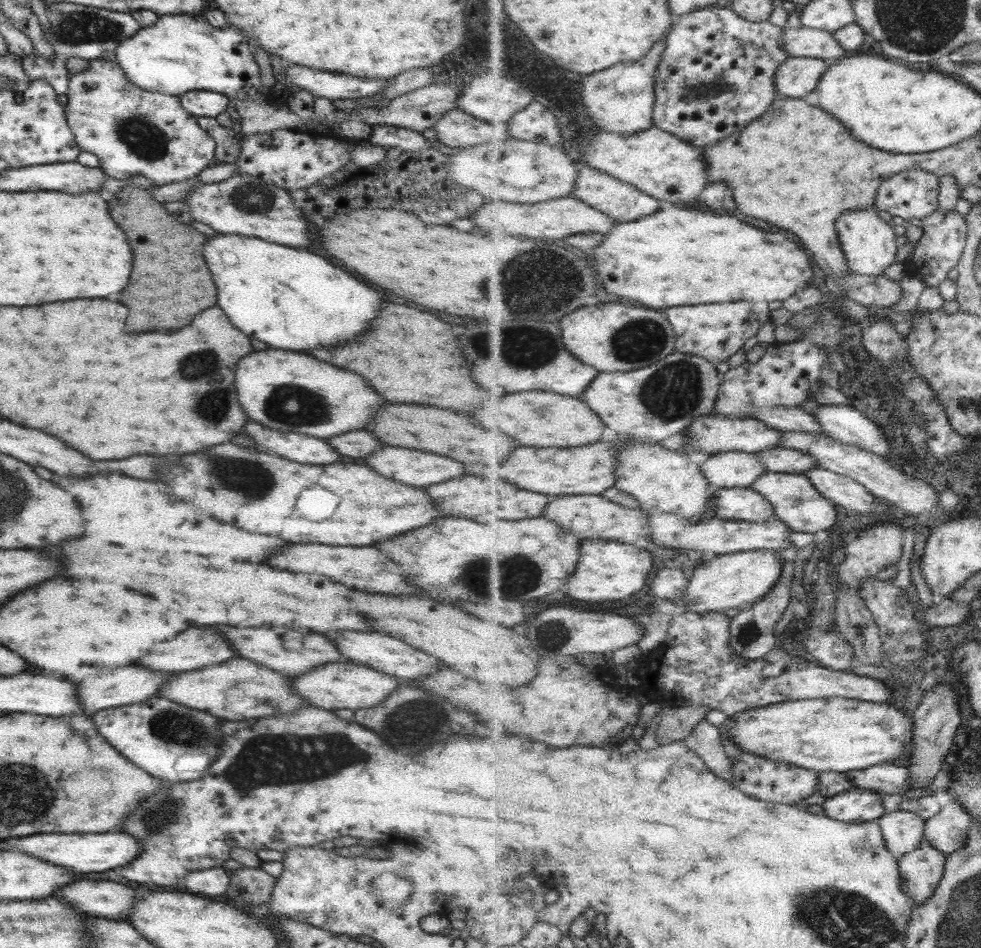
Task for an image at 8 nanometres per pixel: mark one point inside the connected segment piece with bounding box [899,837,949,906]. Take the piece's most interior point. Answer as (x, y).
(922, 870)

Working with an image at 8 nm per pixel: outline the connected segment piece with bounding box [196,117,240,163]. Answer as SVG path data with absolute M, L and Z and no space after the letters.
M196 117L196 123L215 142L213 163L233 162L240 148L239 134L222 127L214 118Z

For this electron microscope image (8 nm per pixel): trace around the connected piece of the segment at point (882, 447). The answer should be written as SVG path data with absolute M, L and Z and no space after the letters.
M820 405L814 411L817 420L820 420L825 435L833 437L845 444L854 444L859 448L869 449L881 456L887 456L891 452L891 444L885 439L883 430L865 413L854 409L849 405Z

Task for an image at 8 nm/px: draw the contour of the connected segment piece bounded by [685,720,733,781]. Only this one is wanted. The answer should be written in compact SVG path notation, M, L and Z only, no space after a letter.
M703 720L685 739L688 747L703 758L714 773L717 773L722 779L732 780L733 760L725 750L721 727L713 726L713 724Z

